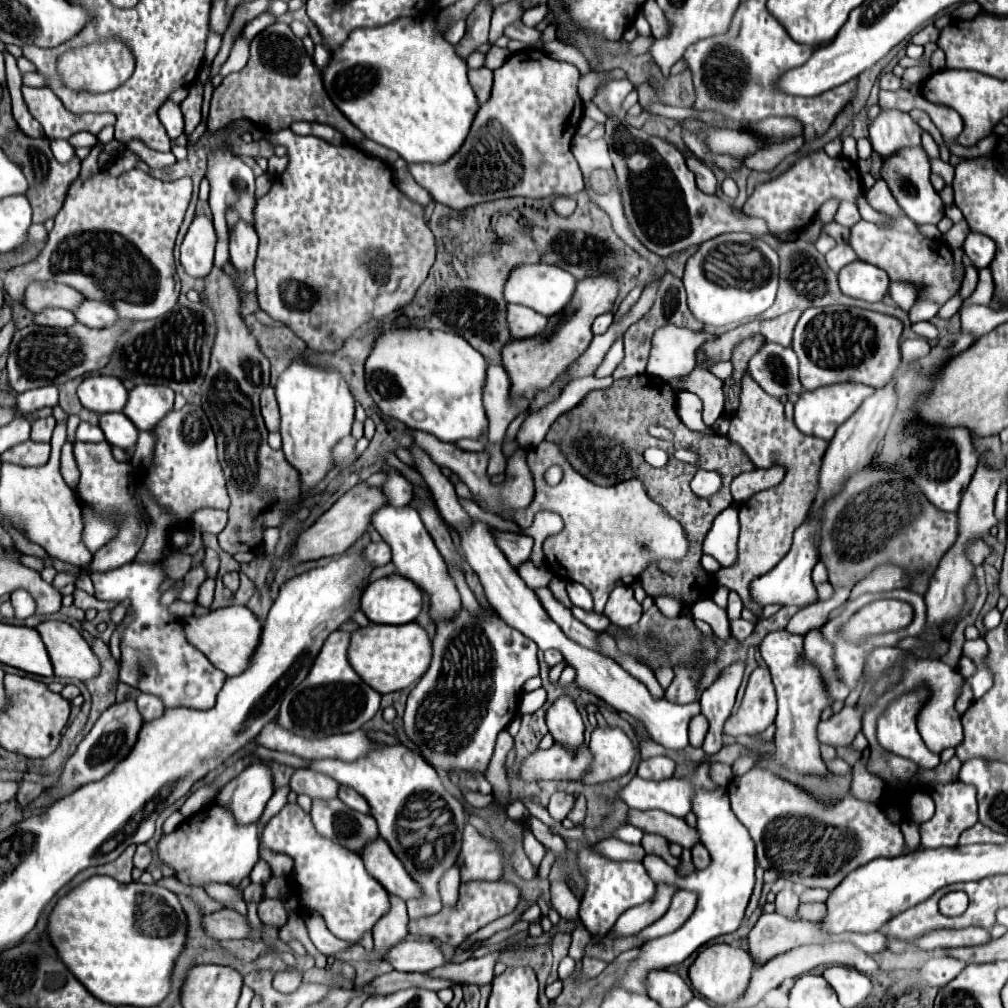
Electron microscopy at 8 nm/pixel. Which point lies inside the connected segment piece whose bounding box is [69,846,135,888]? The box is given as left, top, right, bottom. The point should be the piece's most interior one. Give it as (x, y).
(120, 869)

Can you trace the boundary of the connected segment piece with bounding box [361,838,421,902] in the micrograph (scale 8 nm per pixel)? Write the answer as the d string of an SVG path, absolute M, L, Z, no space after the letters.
M377 838L377 842L371 842L367 850L361 854L365 860L367 872L393 896L401 900L409 898L421 898L421 886L409 878L409 872L405 866L401 866L401 860L391 852L389 844L383 838Z

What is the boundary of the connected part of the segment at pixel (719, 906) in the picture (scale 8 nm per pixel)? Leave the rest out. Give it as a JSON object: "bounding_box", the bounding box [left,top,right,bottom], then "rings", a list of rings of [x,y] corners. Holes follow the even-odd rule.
{"bounding_box":[611,788,757,994],"rings":[[[725,788],[695,790],[691,802],[693,802],[693,812],[697,816],[697,832],[701,842],[711,854],[711,864],[703,870],[695,870],[685,878],[679,878],[675,884],[679,884],[683,890],[695,892],[697,906],[691,918],[679,930],[667,936],[661,936],[657,940],[645,942],[641,946],[641,954],[627,966],[627,970],[615,980],[611,988],[625,988],[635,994],[647,994],[649,972],[681,964],[685,958],[689,958],[697,948],[701,948],[709,940],[721,934],[735,932],[745,916],[745,908],[755,884],[755,864],[757,864],[755,844],[747,828],[733,814]],[[701,910],[705,910],[705,914],[701,914]]]}

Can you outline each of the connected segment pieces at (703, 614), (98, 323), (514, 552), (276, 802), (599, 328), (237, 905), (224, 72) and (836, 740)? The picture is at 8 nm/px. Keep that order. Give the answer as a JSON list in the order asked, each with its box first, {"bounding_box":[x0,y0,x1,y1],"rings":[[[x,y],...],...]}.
[{"bounding_box":[691,598,731,642],"rings":[[[705,598],[705,600],[702,601],[699,600],[699,602],[691,608],[691,614],[694,619],[708,623],[714,635],[717,636],[719,640],[727,642],[727,640],[731,638],[731,628],[729,628],[727,612],[712,601],[712,598]]]},{"bounding_box":[75,300,119,328],"rings":[[[95,300],[83,302],[75,310],[75,318],[89,328],[105,328],[105,326],[113,326],[113,322],[119,322],[119,314],[113,306]]]},{"bounding_box":[495,530,533,566],"rings":[[[495,530],[497,544],[509,558],[511,566],[519,566],[529,560],[531,548],[533,548],[533,538],[523,534],[523,532],[499,532]]]},{"bounding_box":[263,786,289,822],"rings":[[[281,786],[275,790],[275,794],[271,796],[271,800],[267,802],[267,808],[265,808],[265,818],[263,822],[269,820],[269,816],[275,816],[285,804],[287,804],[287,794],[289,794],[289,786]]]},{"bounding_box":[593,312,613,334],"rings":[[[611,312],[595,318],[595,322],[593,322],[593,334],[603,334],[609,328],[611,322],[613,322],[613,314]]]},{"bounding_box":[203,882,247,914],"rings":[[[207,882],[203,888],[207,890],[207,894],[209,894],[211,898],[219,900],[225,908],[233,908],[233,910],[237,910],[239,914],[247,914],[247,906],[245,906],[245,902],[237,898],[237,892],[235,892],[231,886],[227,886],[227,884]]]},{"bounding_box":[219,38,249,78],"rings":[[[237,38],[233,48],[231,48],[231,54],[229,54],[227,62],[219,68],[219,76],[225,78],[231,72],[239,72],[247,64],[247,58],[249,58],[249,44],[241,42],[241,38]]]},{"bounding_box":[817,706,861,746],"rings":[[[845,706],[839,714],[831,716],[825,722],[819,722],[817,726],[817,738],[819,744],[827,746],[849,746],[853,738],[861,730],[861,710],[859,706]]]}]

